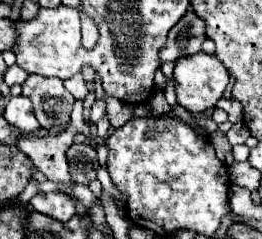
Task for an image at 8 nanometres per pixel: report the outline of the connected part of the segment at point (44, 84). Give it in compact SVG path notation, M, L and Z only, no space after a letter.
M29 75L23 83L23 95L33 101L35 117L41 127L53 127L69 123L75 97L63 87L63 81L57 77Z

